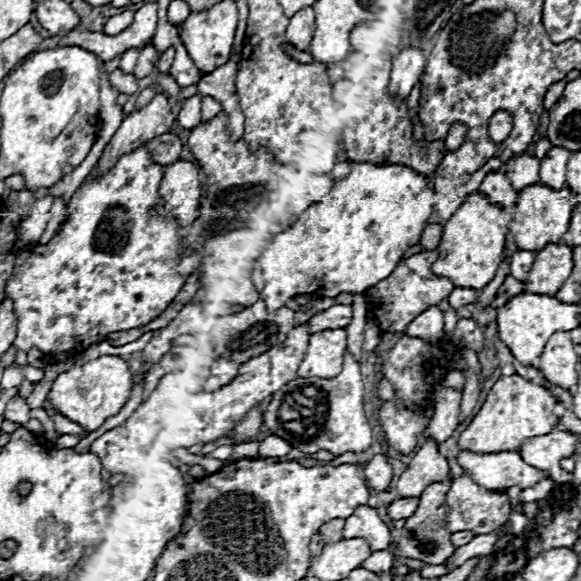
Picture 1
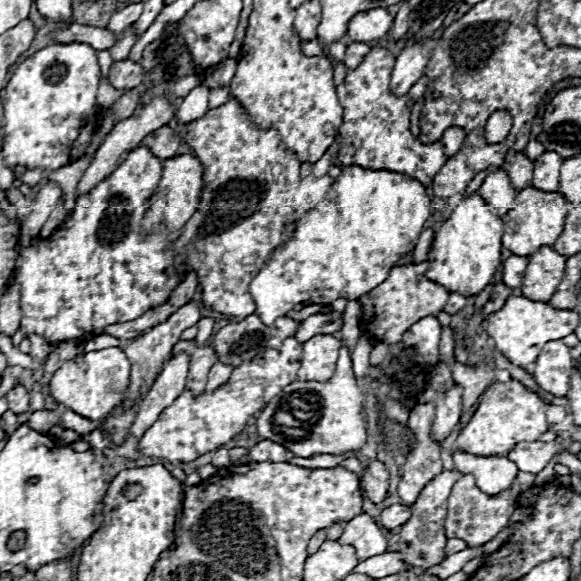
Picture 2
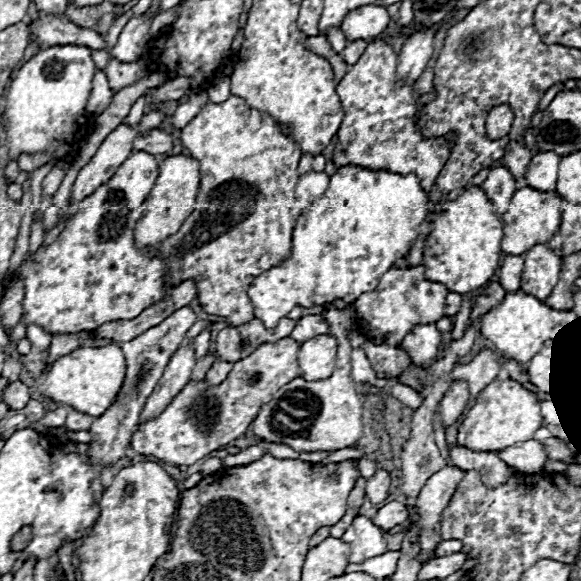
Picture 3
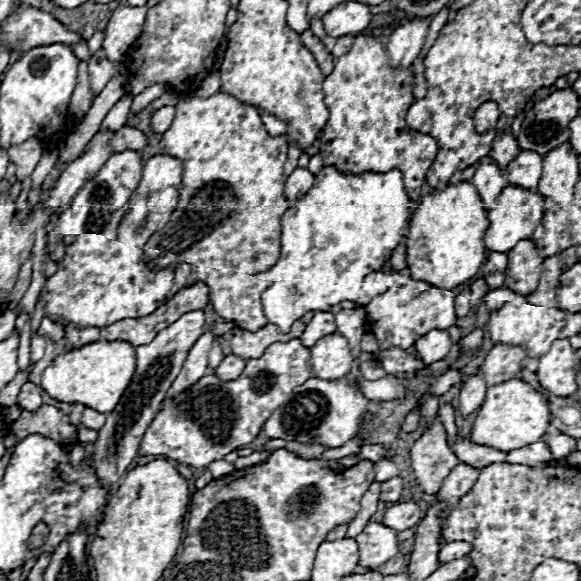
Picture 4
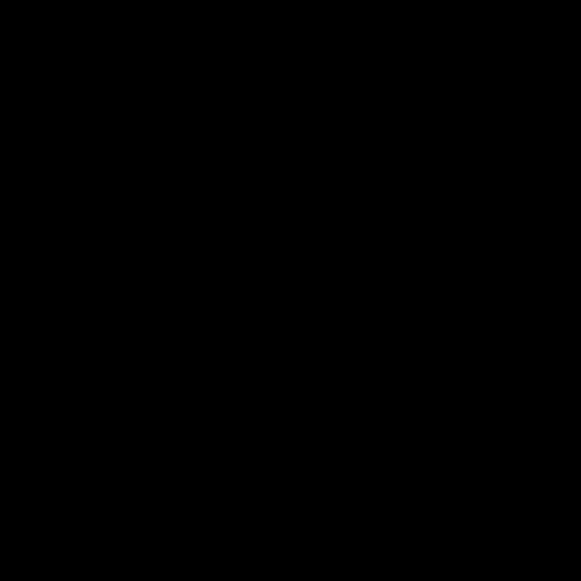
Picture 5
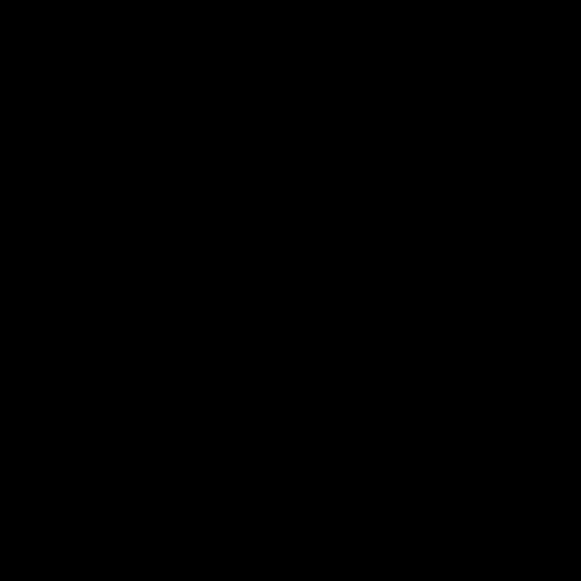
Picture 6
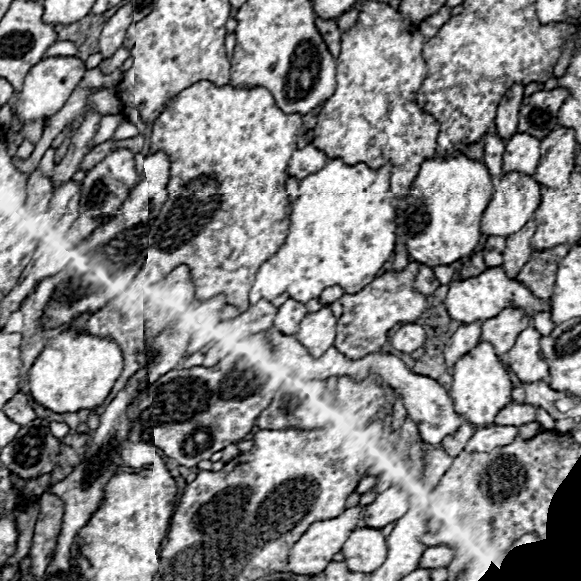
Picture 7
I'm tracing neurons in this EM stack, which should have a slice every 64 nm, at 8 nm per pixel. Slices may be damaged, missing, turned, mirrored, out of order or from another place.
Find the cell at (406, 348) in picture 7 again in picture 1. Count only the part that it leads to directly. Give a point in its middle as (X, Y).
(428, 325)

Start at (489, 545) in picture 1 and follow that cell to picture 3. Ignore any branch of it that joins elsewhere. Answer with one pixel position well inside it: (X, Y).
(443, 567)

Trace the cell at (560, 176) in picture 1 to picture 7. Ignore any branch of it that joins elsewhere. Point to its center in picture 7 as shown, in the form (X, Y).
(522, 153)

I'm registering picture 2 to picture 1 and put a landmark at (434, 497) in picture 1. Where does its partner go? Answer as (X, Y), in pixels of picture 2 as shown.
(431, 504)

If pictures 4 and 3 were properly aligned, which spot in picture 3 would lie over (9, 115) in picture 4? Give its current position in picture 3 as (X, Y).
(22, 116)

